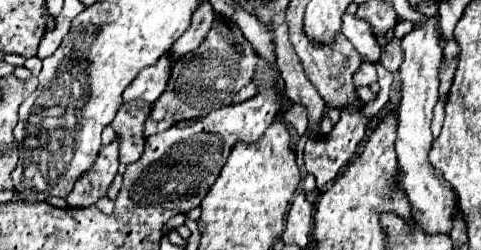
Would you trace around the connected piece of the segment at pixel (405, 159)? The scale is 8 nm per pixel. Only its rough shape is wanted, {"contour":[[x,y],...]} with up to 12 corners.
{"contour":[[436,17],[402,39],[396,155],[414,221],[452,229],[456,195],[428,161],[442,59]]}

